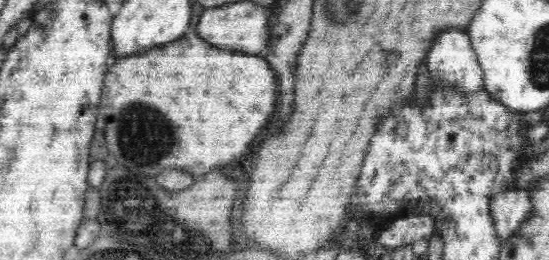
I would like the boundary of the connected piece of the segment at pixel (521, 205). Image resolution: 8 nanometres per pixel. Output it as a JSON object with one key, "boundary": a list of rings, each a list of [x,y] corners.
{"boundary":[[[509,189],[491,197],[489,211],[497,236],[504,241],[531,215],[531,201],[525,191]]]}

